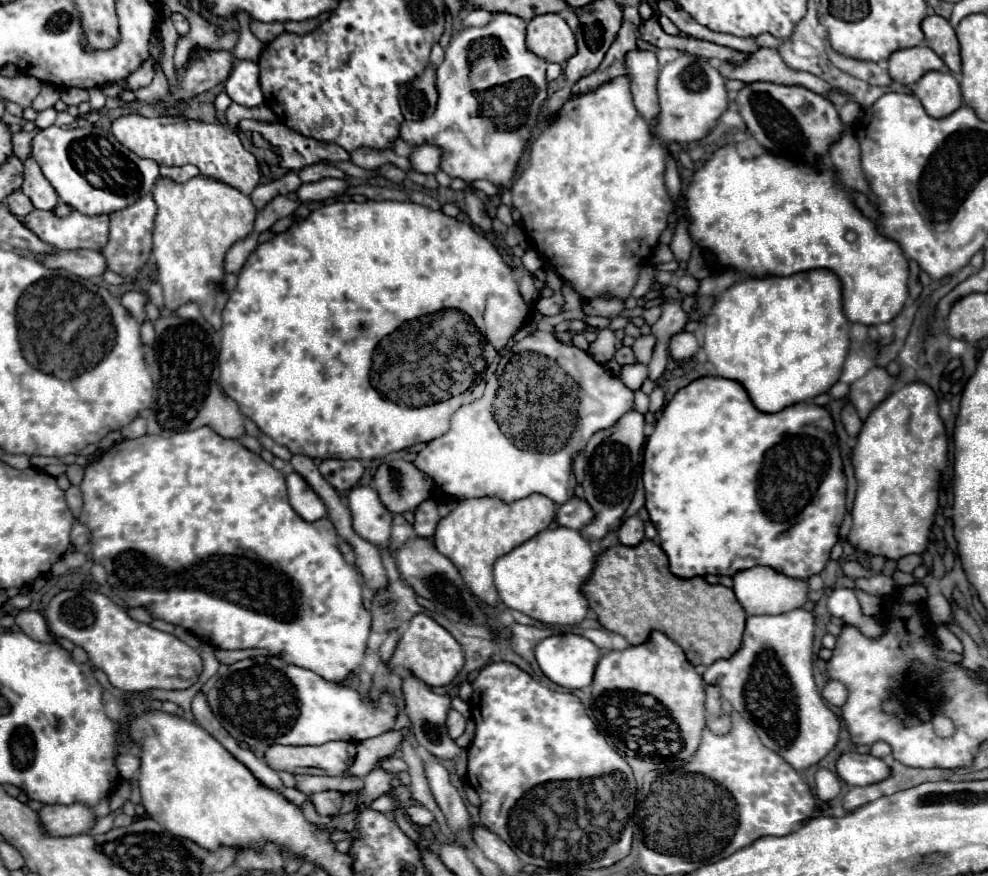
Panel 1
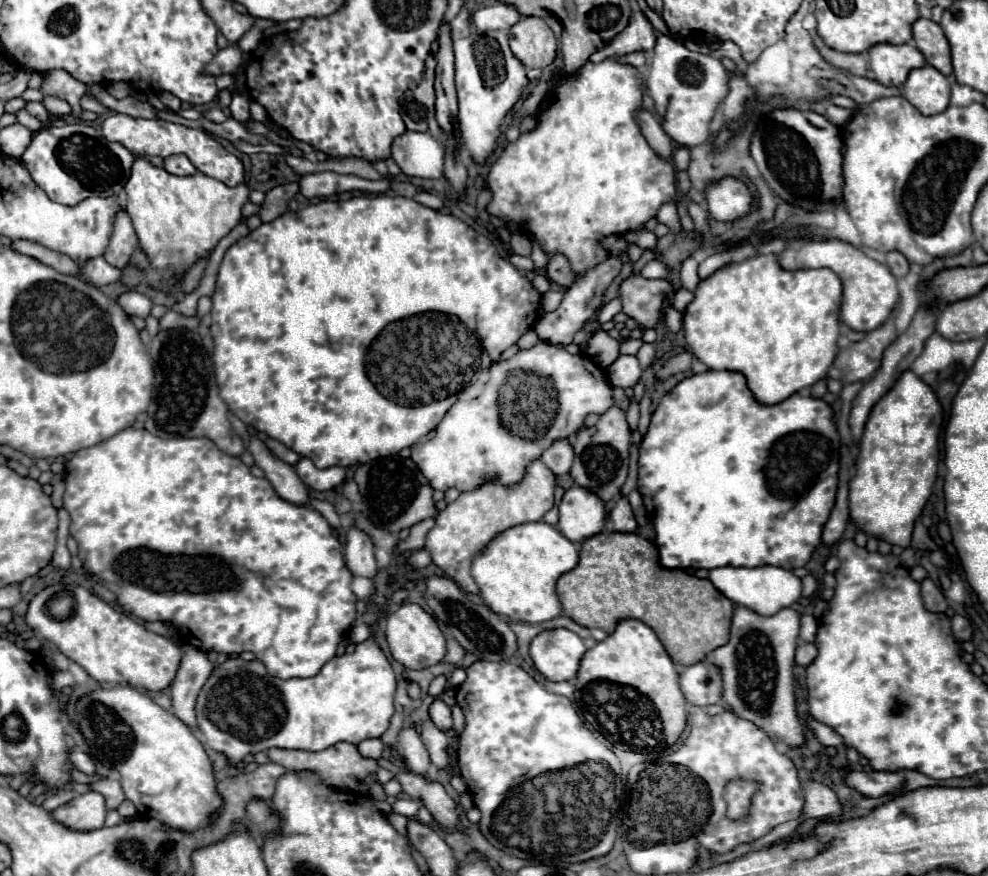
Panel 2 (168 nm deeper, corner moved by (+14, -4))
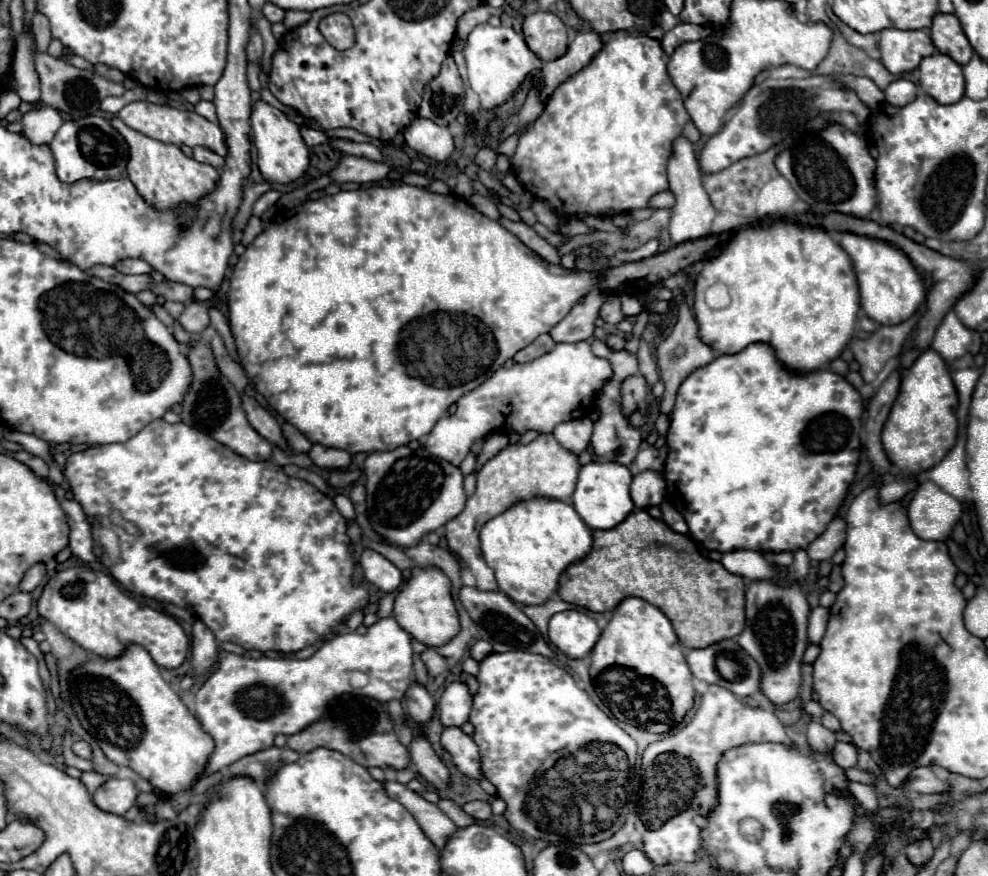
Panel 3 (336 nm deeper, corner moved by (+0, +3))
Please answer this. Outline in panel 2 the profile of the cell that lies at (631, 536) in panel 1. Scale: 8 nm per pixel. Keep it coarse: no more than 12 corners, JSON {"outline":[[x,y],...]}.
{"outline":[[620,495],[610,521],[614,531],[636,531],[628,497]]}

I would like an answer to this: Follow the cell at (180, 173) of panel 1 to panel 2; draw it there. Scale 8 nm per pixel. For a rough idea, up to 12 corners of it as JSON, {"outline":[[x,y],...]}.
{"outline":[[170,155],[164,169],[172,175],[194,175],[196,167],[186,155]]}

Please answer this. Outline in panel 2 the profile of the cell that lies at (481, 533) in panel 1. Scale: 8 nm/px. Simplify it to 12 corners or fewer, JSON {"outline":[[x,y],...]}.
{"outline":[[540,459],[524,479],[486,481],[440,511],[432,561],[478,593],[474,555],[554,507],[556,475]]}

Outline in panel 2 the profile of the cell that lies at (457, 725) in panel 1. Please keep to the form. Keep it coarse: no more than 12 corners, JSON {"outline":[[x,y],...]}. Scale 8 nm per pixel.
{"outline":[[436,699],[430,705],[432,723],[448,731],[452,727],[450,707]]}

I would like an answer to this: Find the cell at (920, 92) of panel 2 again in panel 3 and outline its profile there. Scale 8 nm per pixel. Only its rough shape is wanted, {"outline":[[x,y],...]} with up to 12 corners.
{"outline":[[932,54],[920,62],[920,88],[938,104],[964,96],[962,66]]}

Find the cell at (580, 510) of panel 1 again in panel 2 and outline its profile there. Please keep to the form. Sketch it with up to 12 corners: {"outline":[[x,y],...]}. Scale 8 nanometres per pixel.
{"outline":[[586,487],[558,503],[558,529],[572,541],[606,529],[606,505]]}

